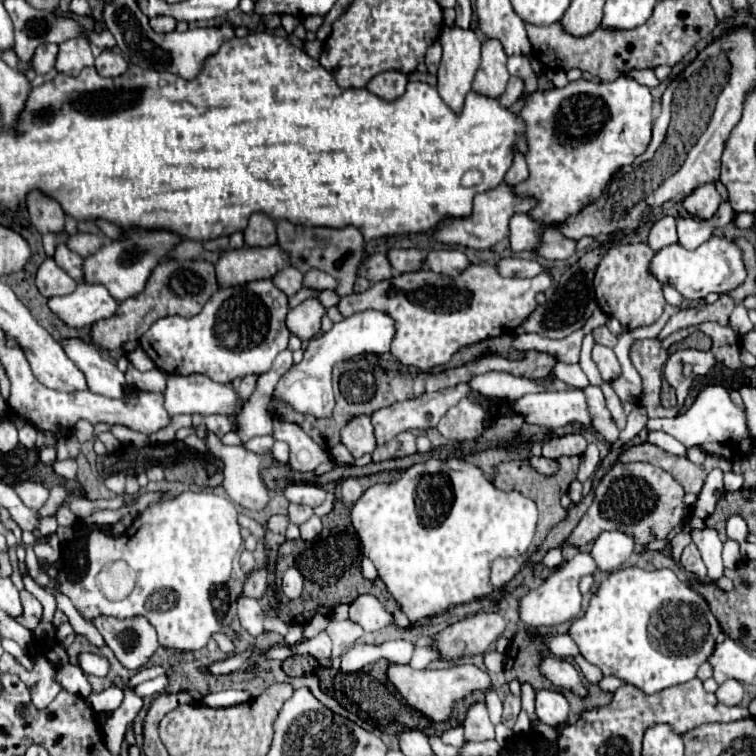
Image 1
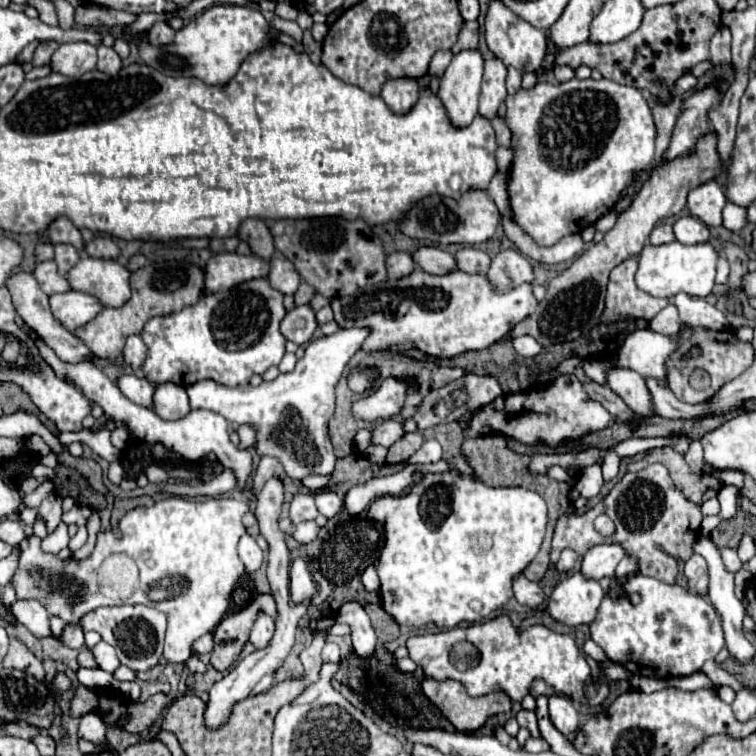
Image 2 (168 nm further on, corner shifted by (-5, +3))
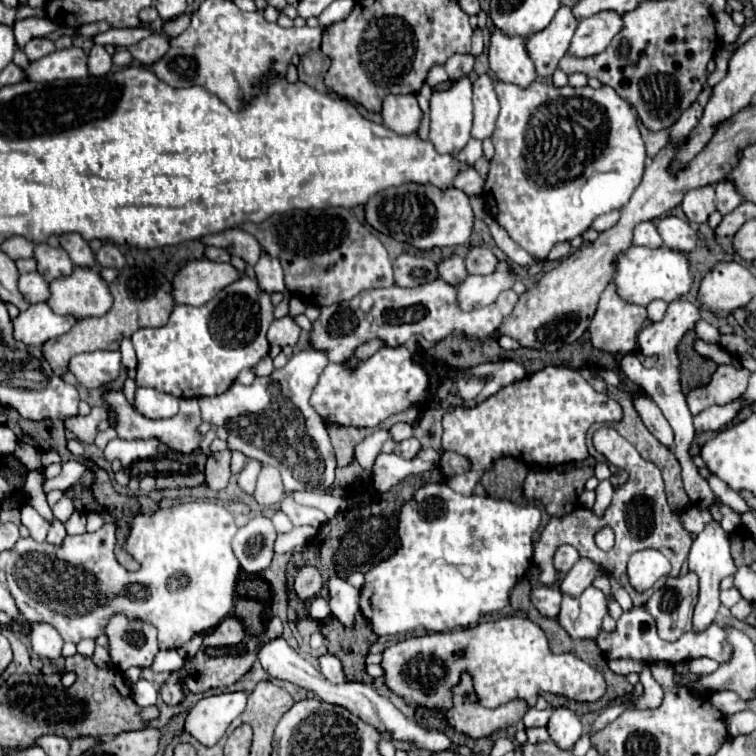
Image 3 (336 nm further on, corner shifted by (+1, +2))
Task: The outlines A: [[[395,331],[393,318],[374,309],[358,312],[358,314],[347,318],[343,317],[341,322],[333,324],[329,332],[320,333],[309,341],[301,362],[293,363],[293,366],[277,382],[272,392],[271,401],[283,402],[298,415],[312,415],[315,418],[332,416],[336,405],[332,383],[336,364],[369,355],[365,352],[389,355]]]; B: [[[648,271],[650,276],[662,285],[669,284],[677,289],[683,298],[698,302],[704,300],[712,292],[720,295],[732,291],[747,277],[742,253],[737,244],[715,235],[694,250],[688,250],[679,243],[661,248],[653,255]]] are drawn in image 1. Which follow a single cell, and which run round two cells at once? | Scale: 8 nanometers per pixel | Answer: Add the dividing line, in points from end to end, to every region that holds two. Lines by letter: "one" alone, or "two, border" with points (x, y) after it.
A: one
B: one

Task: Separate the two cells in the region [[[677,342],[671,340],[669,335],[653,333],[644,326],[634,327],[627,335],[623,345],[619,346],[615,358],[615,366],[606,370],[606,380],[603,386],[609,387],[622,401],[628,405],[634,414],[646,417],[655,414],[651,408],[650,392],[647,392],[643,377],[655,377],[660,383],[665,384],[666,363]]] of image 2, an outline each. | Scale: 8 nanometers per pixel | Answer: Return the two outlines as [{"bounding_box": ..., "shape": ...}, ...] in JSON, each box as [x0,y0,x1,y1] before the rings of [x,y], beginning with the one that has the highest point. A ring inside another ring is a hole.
[{"bounding_box":[615,327,677,384],"shape":[[[634,327],[619,346],[615,366],[633,369],[643,377],[655,377],[665,384],[666,363],[677,342],[669,335]]]},{"bounding_box":[603,367,655,417],"shape":[[[608,367],[603,386],[609,387],[620,396],[634,414],[642,417],[655,414],[651,408],[650,392],[647,392],[644,378],[633,369]]]}]

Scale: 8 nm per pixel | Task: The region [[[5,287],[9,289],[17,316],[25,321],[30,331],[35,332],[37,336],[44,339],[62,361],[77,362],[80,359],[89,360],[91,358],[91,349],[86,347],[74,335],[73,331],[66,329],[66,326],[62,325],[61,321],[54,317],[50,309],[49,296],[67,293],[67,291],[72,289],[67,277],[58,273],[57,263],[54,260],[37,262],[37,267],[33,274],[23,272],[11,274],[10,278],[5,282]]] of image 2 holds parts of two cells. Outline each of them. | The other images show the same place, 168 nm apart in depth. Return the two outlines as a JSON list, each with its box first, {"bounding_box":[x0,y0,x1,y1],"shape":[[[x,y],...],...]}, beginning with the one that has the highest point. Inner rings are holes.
[{"bounding_box":[33,260,72,295],"shape":[[[54,260],[37,262],[37,267],[33,274],[37,283],[41,286],[42,292],[46,293],[46,295],[67,293],[72,289],[67,277],[58,273],[57,263]]]},{"bounding_box":[5,272,91,362],"shape":[[[23,272],[13,273],[5,282],[5,287],[9,289],[17,316],[25,321],[30,331],[35,332],[37,336],[44,339],[62,361],[77,362],[80,359],[89,360],[91,358],[91,349],[86,347],[86,345],[74,335],[73,331],[66,329],[66,326],[62,325],[61,321],[58,321],[58,318],[54,317],[50,309],[49,295],[42,292],[42,288],[37,283],[36,278],[34,278],[34,274]]]}]

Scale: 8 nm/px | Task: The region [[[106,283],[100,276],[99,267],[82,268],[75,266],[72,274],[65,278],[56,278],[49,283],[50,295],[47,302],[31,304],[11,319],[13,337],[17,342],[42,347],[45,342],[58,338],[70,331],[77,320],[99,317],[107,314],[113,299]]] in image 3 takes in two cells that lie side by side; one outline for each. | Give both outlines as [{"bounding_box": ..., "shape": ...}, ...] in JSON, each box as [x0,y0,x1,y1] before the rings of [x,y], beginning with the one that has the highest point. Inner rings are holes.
[{"bounding_box":[47,266,113,320],"shape":[[[75,266],[70,276],[56,278],[49,283],[50,295],[47,304],[55,314],[74,316],[77,320],[104,316],[113,304],[108,285],[109,283],[106,283],[100,276],[99,267],[82,268]]]},{"bounding_box":[11,302,77,347],"shape":[[[47,302],[31,304],[11,319],[13,337],[17,342],[42,347],[45,342],[70,331],[77,319],[74,316],[55,314]]]}]

